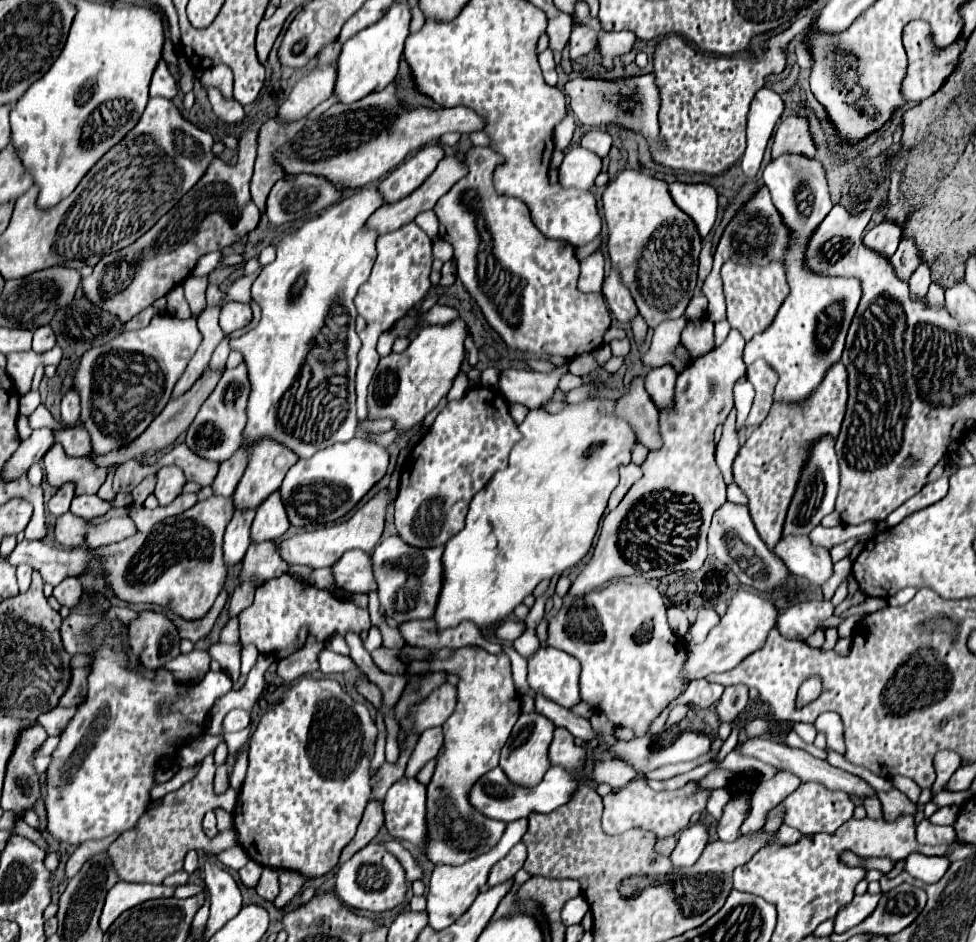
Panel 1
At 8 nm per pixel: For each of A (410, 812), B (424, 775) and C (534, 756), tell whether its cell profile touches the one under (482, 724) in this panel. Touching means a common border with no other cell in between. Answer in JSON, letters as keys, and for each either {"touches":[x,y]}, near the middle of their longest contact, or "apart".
{"A":{"touches":[426,820]},"B":{"touches":[433,772]},"C":{"touches":[507,740]}}

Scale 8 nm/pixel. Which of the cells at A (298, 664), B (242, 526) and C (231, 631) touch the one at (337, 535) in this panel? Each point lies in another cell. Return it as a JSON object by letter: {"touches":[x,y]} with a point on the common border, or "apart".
{"A":"apart","B":"apart","C":"apart"}

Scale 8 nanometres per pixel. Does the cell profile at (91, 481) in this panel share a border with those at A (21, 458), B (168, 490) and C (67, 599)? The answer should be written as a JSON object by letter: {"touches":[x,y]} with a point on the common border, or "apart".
{"A":{"touches":[46,451]},"B":"apart","C":"apart"}

